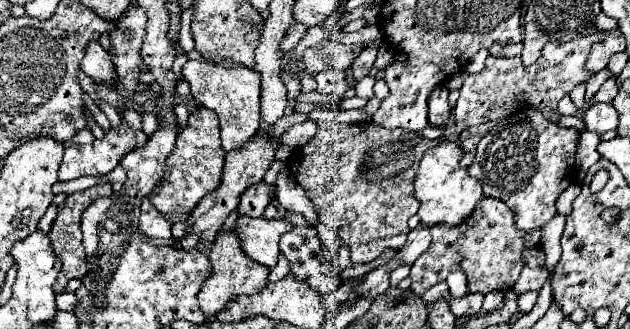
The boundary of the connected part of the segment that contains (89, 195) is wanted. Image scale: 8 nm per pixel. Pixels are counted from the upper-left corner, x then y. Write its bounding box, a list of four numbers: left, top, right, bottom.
[49,183,112,293]

